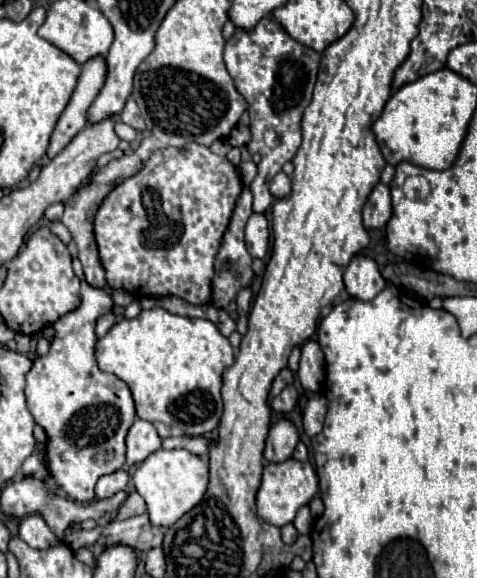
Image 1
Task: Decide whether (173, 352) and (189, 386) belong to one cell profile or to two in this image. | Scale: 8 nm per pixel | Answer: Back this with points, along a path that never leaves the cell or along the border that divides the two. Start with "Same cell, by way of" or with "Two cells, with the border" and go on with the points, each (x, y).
Same cell, by way of (187, 376)

